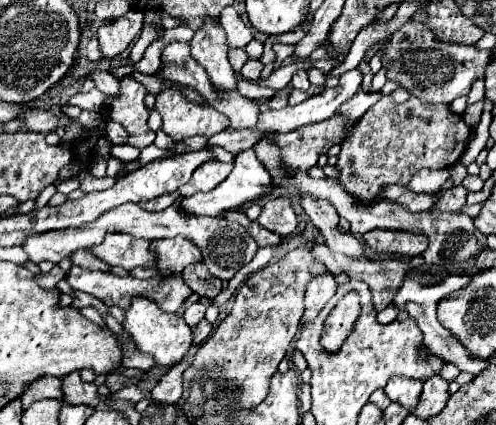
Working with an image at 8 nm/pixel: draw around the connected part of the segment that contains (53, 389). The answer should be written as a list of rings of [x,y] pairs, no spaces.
[[[43,376],[43,378],[35,380],[35,382],[25,390],[25,394],[21,396],[23,408],[29,408],[29,406],[31,406],[33,402],[37,402],[37,400],[47,400],[47,398],[63,400],[63,390],[59,388],[59,380],[61,380],[61,378],[55,378],[55,376]]]

